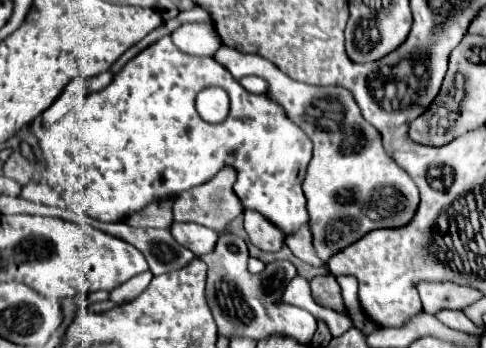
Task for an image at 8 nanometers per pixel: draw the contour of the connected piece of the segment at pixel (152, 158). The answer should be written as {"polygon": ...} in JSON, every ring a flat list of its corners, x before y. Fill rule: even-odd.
{"polygon":[[163,37,141,51,113,77,109,87,89,93,81,101,79,109,69,111,51,127,41,127,37,131,37,141,41,147,37,161,43,167,43,183,57,191,63,199,73,199,73,195,77,195,81,209,99,221,115,223,139,213,151,201,177,197,183,191,203,185,215,177,223,165,233,165,237,169,235,195,241,199,245,209,259,211,285,235,295,233,309,221,305,195,301,191,301,181,305,177,307,163,311,161,309,137,291,123,283,109,267,95,249,93,213,57,187,55,173,45,171,37],[205,87,223,87,229,93,231,111,223,123,211,125,199,119,195,111,195,97]]}

